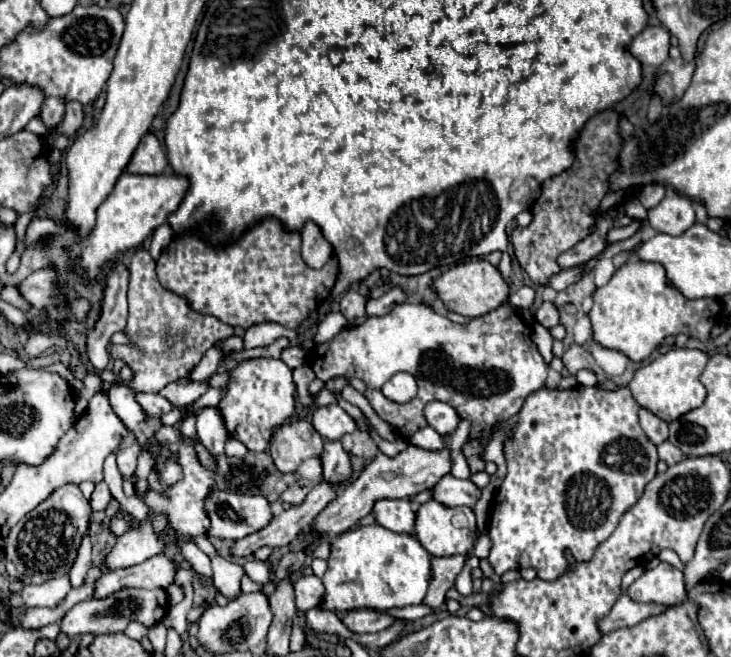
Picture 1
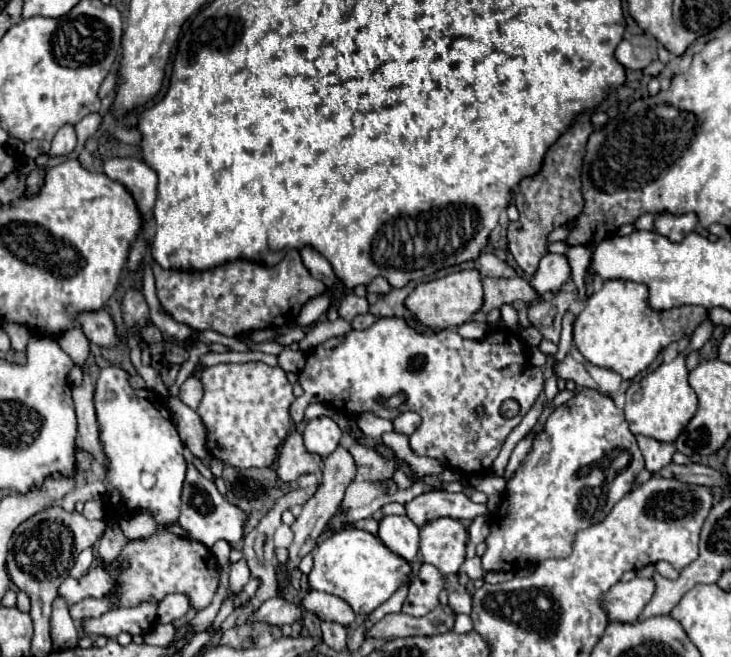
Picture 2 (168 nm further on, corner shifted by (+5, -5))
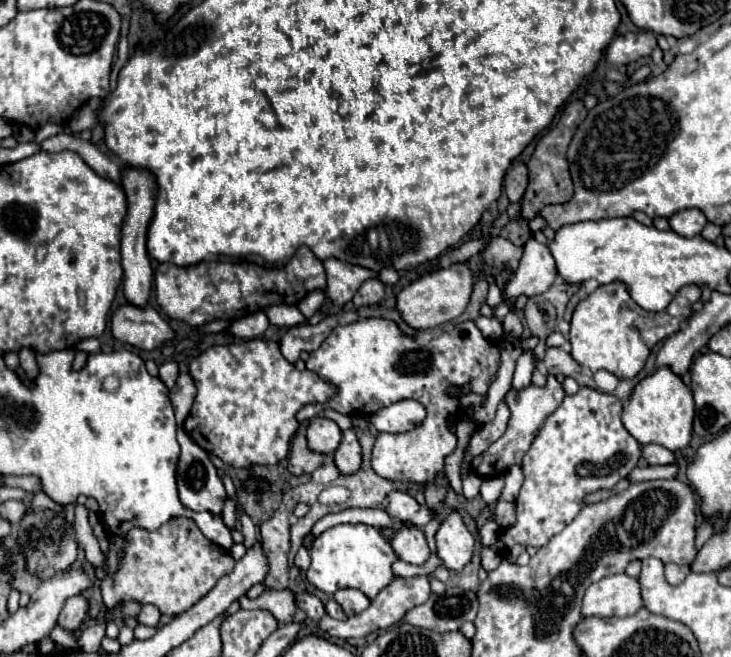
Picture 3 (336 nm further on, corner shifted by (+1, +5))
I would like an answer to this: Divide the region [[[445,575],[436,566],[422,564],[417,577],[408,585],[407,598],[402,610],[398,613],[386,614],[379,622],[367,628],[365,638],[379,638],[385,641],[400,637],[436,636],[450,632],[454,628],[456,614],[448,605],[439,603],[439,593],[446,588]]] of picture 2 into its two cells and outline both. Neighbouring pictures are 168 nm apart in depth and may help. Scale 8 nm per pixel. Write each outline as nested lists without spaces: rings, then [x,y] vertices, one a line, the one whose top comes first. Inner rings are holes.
[[[422,564],[417,577],[408,585],[407,598],[402,610],[409,616],[425,616],[439,606],[439,593],[446,588],[445,575],[436,566]]]
[[[448,605],[436,606],[425,616],[409,616],[404,612],[386,614],[379,622],[367,628],[365,638],[385,641],[400,637],[436,636],[454,628],[456,614]]]

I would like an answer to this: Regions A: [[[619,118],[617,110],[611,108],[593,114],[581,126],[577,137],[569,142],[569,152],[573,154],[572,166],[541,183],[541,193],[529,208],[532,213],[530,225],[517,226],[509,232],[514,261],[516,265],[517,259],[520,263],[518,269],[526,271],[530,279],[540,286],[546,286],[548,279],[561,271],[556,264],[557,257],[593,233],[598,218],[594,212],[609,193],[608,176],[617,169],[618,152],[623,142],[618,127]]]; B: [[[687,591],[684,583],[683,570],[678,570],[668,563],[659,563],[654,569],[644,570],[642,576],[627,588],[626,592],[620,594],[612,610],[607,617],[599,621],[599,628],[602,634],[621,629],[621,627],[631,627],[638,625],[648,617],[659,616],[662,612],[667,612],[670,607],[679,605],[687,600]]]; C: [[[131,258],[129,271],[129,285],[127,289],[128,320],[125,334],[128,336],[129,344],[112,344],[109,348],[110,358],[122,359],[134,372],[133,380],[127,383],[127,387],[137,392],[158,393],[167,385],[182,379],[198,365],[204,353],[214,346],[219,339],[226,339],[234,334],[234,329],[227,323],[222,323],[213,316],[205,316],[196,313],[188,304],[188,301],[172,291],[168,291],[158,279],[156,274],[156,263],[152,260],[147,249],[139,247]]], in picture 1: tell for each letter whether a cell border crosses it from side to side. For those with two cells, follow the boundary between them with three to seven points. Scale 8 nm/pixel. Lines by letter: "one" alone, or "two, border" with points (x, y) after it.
A: one
B: two, border (625, 593), (636, 602), (655, 601), (669, 607)
C: one

